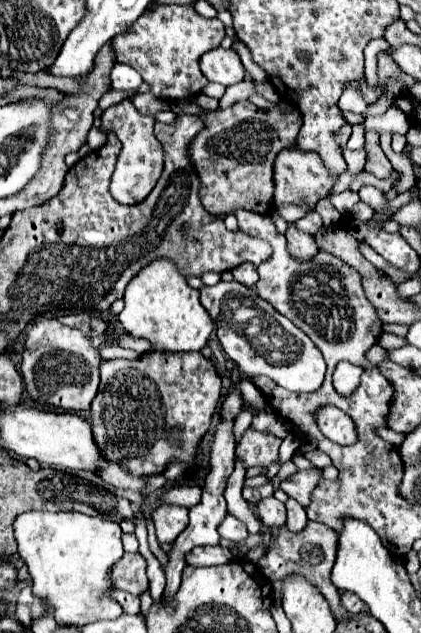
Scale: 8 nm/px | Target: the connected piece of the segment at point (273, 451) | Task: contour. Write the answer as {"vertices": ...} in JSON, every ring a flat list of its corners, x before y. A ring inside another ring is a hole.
{"vertices":[[248,427,242,439,236,443,236,457,244,463,244,467,268,467,280,459,280,443,280,437]]}

